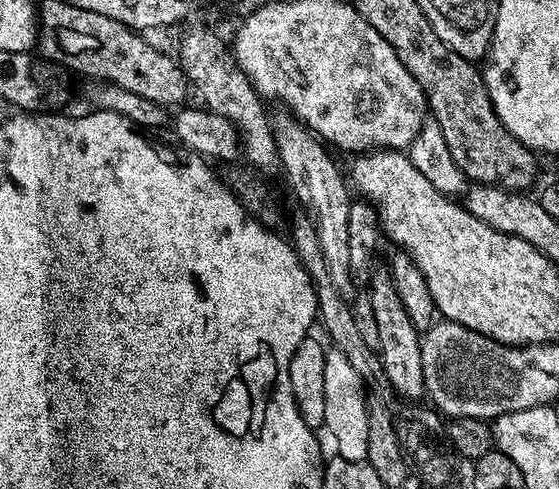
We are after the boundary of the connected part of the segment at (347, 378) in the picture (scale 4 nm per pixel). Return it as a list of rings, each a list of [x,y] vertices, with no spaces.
[[[331,348],[325,353],[325,420],[323,426],[331,433],[335,441],[334,453],[345,460],[366,462],[369,452],[369,412],[367,403],[368,391],[364,387],[361,376],[349,364],[345,355],[339,349]]]

